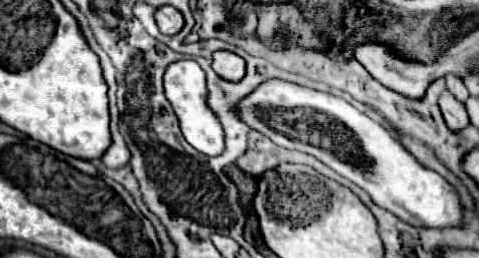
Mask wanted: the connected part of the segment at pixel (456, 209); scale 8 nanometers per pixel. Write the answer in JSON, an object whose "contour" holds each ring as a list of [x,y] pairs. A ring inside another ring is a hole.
{"contour":[[[283,80],[263,82],[241,108],[243,120],[275,144],[307,152],[363,188],[371,200],[415,228],[463,226],[461,198],[441,174],[423,166],[387,128],[343,98]],[[341,126],[347,130],[343,134]]]}

